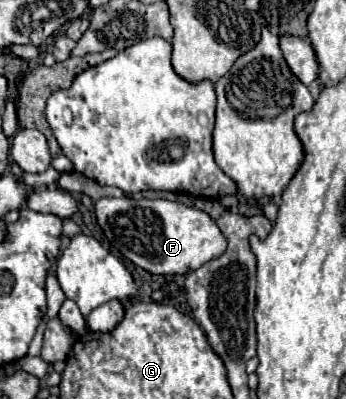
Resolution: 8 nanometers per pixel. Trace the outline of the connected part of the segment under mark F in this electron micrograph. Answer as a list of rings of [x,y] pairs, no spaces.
[[[98,199],[94,205],[96,221],[104,237],[122,257],[156,275],[184,275],[220,257],[226,251],[226,239],[218,225],[200,209],[166,199]]]

